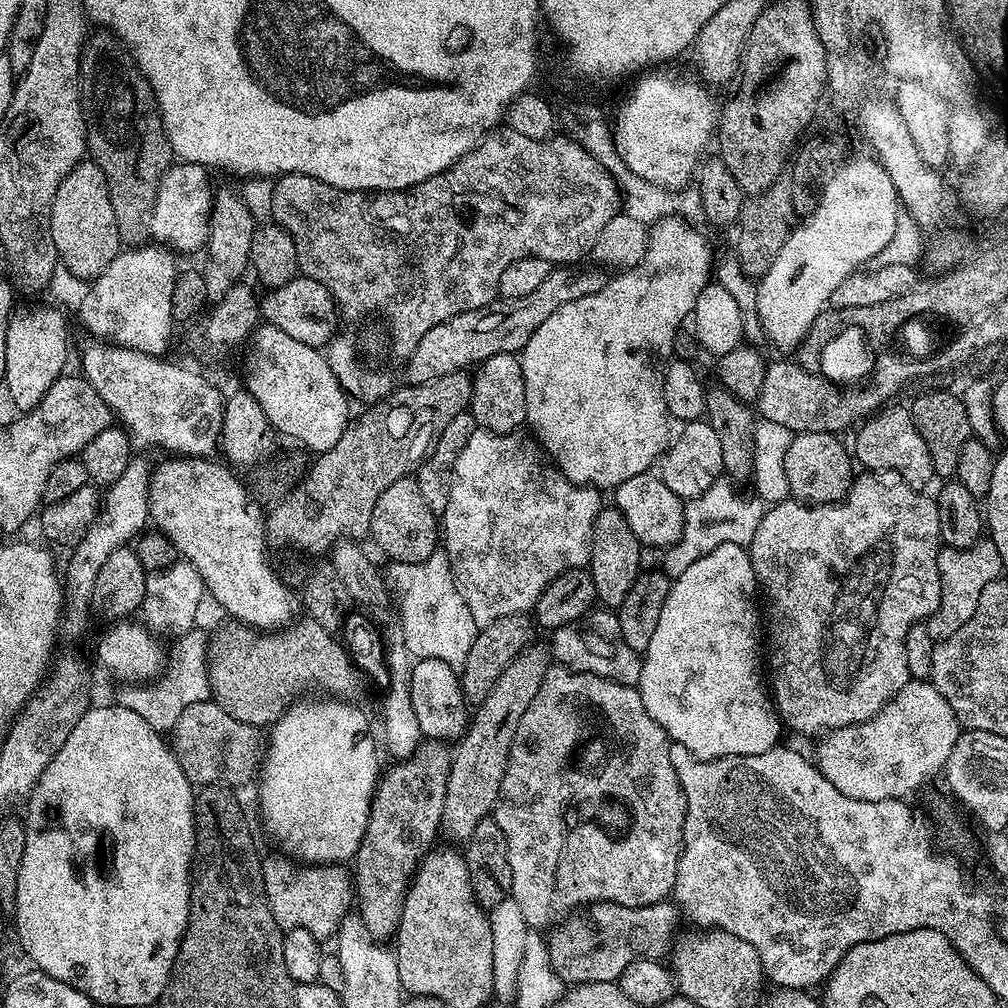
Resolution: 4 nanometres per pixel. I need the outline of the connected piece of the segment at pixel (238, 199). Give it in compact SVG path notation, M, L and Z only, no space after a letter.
M235 187L215 189L212 197L212 225L208 227L208 261L202 265L204 281L209 297L221 298L241 279L240 276L250 268L248 255L250 246L254 242L254 234L258 221L252 217L246 208L246 202Z

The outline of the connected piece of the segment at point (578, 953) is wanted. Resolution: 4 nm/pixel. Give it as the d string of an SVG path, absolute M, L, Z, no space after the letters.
M661 902L627 908L617 904L589 904L569 915L547 933L550 966L565 985L619 981L622 970L639 960L663 961L677 939L676 927L682 921L677 905Z

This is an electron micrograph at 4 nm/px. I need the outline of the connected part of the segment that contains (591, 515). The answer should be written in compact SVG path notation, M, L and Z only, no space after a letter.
M477 430L470 434L470 442L458 454L456 470L452 477L452 489L450 498L446 502L446 510L442 514L442 548L448 553L448 561L452 567L452 578L456 581L456 587L460 589L460 597L466 602L470 610L470 618L474 618L477 629L484 629L498 618L506 618L507 615L518 615L535 609L536 599L546 590L546 586L554 578L558 578L571 568L584 568L592 559L592 527L602 510L600 504L601 493L595 488L572 484L556 467L555 463L546 459L546 453L531 435L509 434L497 436L495 432Z

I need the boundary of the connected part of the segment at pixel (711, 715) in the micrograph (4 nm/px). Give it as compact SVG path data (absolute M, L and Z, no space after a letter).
M726 542L722 546L714 546L710 554L702 554L682 575L672 580L670 594L666 594L666 606L662 606L662 614L658 618L658 626L654 630L654 638L650 638L650 646L643 652L642 674L638 691L642 698L642 706L646 706L646 714L666 730L669 741L674 744L686 746L690 754L694 754L697 760L717 760L723 756L753 756L754 754L766 754L766 750L777 747L781 743L780 728L782 721L780 713L776 711L776 705L770 695L769 685L766 683L766 668L762 663L762 608L756 605L758 600L758 585L752 559L748 556L748 549L743 544Z

